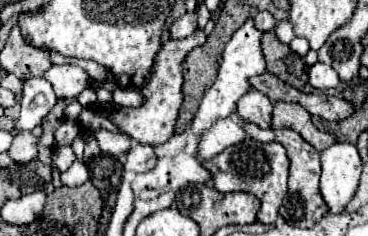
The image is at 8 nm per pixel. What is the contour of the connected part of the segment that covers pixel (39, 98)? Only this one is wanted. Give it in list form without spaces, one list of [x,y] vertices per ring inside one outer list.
[[[26,80],[20,98],[20,118],[16,120],[16,130],[34,130],[36,126],[40,126],[56,102],[58,98],[48,80]]]

